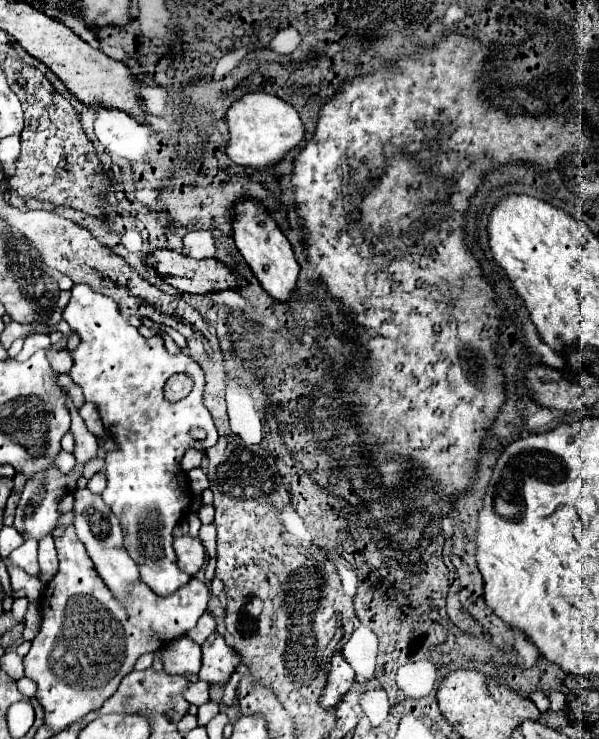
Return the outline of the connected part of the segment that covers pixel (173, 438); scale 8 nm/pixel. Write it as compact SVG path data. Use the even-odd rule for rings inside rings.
M74 285L72 287L72 297L62 313L66 323L72 327L72 331L80 337L80 343L72 355L72 369L68 371L70 379L82 389L84 399L94 401L98 407L98 413L102 415L102 423L106 431L112 431L110 435L116 441L116 449L108 451L106 455L106 465L104 471L108 475L108 487L102 493L102 499L110 505L112 513L120 517L120 527L124 529L124 545L134 563L140 569L140 579L156 593L156 595L170 595L184 583L188 583L190 575L178 569L176 565L176 555L172 549L172 531L176 523L182 519L184 511L190 509L192 503L192 489L188 485L186 473L180 467L180 459L186 453L186 449L195 447L205 451L218 441L218 431L212 423L212 417L208 409L202 403L202 391L204 391L204 373L200 365L184 355L170 355L164 347L164 339L160 335L144 339L136 327L132 327L118 311L116 303L100 293L94 293L88 285ZM184 373L194 381L194 387L190 395L182 401L170 403L164 397L164 385L166 381L176 375ZM192 427L202 427L206 429L205 440L194 441L190 437Z

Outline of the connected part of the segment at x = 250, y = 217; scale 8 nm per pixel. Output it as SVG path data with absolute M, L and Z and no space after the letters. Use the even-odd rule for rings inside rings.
M238 199L238 207L234 207L232 239L236 243L236 249L246 259L252 273L256 275L256 279L270 293L270 297L278 301L286 301L296 287L300 267L296 263L288 239L282 235L282 231L266 211L266 207L260 205L256 199Z

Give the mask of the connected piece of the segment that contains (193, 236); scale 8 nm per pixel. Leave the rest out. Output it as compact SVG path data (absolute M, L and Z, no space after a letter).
M192 231L182 239L182 243L184 243L182 253L194 259L208 259L208 257L214 257L216 253L212 231Z

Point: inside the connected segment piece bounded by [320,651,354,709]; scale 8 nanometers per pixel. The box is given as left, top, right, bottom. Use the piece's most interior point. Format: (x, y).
(340, 677)

